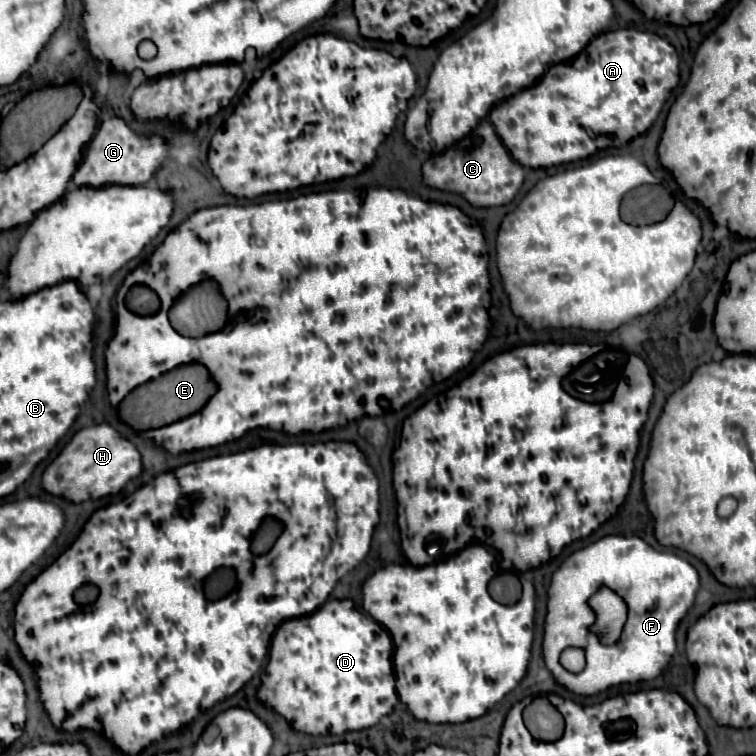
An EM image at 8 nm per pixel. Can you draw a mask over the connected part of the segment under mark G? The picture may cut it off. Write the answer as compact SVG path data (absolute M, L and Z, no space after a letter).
M108 118L98 128L92 140L86 144L86 154L82 164L76 168L72 182L76 186L92 186L92 188L104 188L104 186L142 186L144 182L150 182L154 172L158 170L160 162L166 156L166 142L160 136L152 138L140 138L136 136L120 118Z

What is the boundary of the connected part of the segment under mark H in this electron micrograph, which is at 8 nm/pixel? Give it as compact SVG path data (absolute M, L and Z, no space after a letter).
M100 424L74 434L64 450L44 470L42 488L52 496L60 496L74 504L80 504L84 500L98 500L118 494L120 488L140 472L142 464L136 446L122 438L112 426Z

